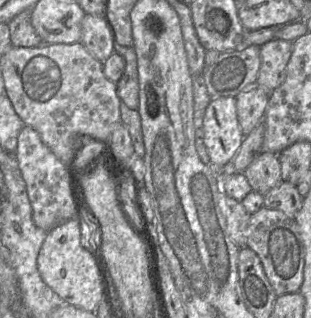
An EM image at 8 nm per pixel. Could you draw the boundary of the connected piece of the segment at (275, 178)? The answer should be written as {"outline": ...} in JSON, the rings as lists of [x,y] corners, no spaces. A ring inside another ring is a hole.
{"outline":[[[261,152],[244,170],[253,191],[264,195],[281,181],[281,165],[278,155],[271,152]]]}

